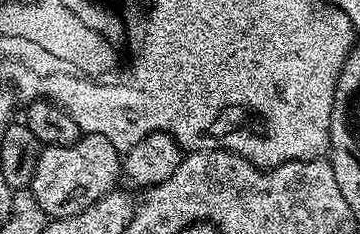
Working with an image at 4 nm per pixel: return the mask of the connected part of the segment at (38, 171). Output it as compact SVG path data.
M87 134L75 144L65 146L52 144L44 147L39 153L39 161L35 166L35 173L29 187L31 193L37 198L37 202L41 202L41 210L45 210L48 217L72 216L85 210L85 206L93 206L93 202L97 202L104 194L112 191L116 187L115 179L120 179L120 176L121 153L119 149L113 146L113 142L109 142L109 138Z

